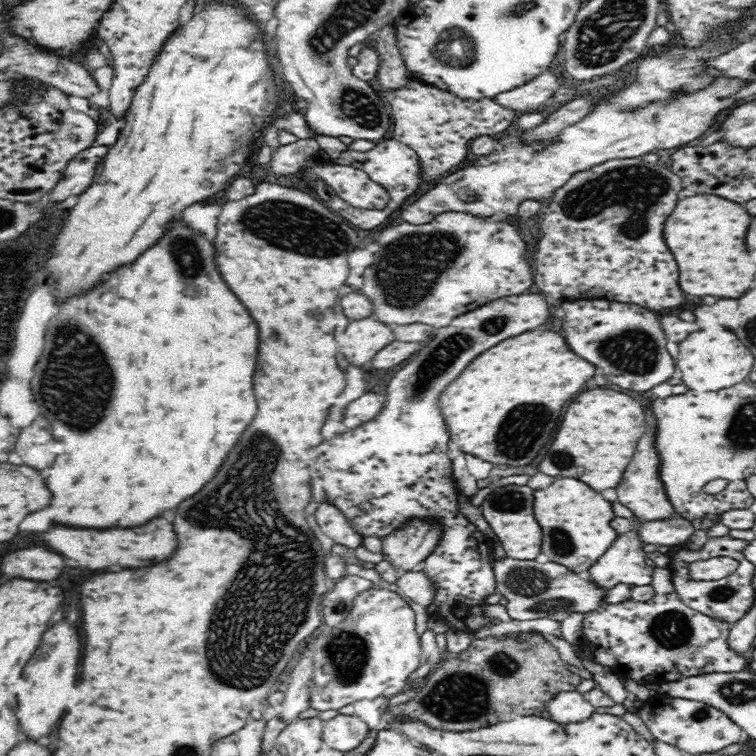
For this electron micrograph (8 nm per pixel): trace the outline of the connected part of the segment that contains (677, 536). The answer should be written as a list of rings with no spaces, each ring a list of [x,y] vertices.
[[[677,514],[660,522],[644,522],[637,526],[637,536],[642,545],[660,544],[670,547],[686,542],[694,534],[692,523]]]

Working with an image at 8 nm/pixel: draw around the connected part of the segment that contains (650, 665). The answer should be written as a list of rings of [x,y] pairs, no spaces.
[[[657,567],[654,569],[654,598],[647,601],[629,599],[612,606],[602,605],[592,612],[586,612],[584,620],[584,636],[582,650],[588,651],[603,666],[606,666],[616,676],[632,680],[652,680],[664,678],[670,674],[694,676],[705,672],[734,672],[745,670],[749,666],[749,656],[740,656],[728,645],[731,624],[710,618],[689,608],[676,593],[671,580],[670,570]]]

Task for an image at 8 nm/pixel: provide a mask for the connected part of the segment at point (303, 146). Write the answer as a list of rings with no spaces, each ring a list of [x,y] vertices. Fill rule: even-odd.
[[[299,139],[293,144],[274,149],[271,165],[263,166],[263,168],[265,173],[271,171],[283,176],[295,174],[299,168],[308,164],[308,157],[318,150],[319,144],[316,141]]]

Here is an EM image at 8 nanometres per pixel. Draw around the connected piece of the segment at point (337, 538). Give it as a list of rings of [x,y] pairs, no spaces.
[[[322,503],[316,510],[316,520],[321,532],[334,540],[336,545],[346,545],[355,549],[360,544],[363,544],[362,535],[356,529],[352,529],[350,520],[336,505]]]

